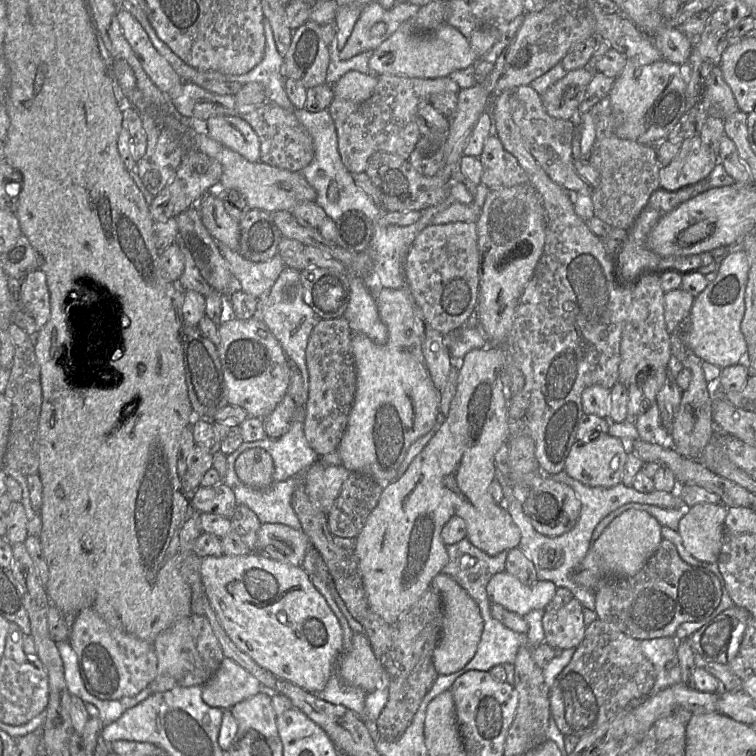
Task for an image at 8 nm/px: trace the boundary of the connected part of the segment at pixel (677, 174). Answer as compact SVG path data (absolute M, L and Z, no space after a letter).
M700 135L686 138L672 161L660 167L660 188L676 191L694 185L706 178L717 162L717 156L701 141Z

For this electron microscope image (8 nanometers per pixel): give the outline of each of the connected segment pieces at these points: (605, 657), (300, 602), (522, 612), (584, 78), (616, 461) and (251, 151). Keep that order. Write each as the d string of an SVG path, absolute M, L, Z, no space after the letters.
M599 618L586 627L582 642L548 692L551 716L563 735L578 738L588 735L649 696L655 683L655 669L642 653L640 641L626 636Z
M253 552L242 556L227 556L222 554L219 557L207 556L202 558L200 561L200 576L204 593L212 609L224 631L239 650L247 654L256 664L268 670L279 679L287 680L311 693L318 693L323 690L331 676L334 665L338 661L339 655L342 654L343 630L327 601L315 588L309 574L301 566L276 561L263 554Z
M506 570L493 575L487 584L487 593L492 603L500 604L520 616L525 616L531 610L546 609L556 590L557 586L548 580L538 580L534 585L527 586Z
M588 67L566 72L563 78L551 85L541 95L541 101L547 114L562 120L571 120L575 114L579 114L580 103L592 76L593 70Z
M609 433L584 442L577 440L566 459L565 471L592 487L613 487L622 482L628 458L624 442Z
M215 116L203 124L206 134L250 162L260 161L260 141L251 125L239 116Z

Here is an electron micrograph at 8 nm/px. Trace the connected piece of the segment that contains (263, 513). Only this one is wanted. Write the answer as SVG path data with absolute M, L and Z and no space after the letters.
M258 441L243 442L234 452L226 456L227 473L222 482L224 482L234 492L237 505L244 505L251 509L256 514L261 524L278 523L294 529L301 529L299 519L291 505L293 492L297 485L302 481L301 476L294 476L281 482L273 482L264 489L255 489L242 483L236 475L234 464L237 457L242 452L257 446Z

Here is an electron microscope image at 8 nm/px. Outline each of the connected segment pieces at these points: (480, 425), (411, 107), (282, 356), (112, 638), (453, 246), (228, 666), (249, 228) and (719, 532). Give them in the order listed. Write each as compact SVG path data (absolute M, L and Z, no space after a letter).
M488 345L484 348L473 349L466 353L462 361L454 361L454 366L459 368L460 374L457 391L451 402L450 409L445 421L443 421L440 428L427 443L427 445L422 449L422 451L413 459L403 475L387 485L381 485L383 490L378 503L369 515L364 527L355 538L356 543L354 546L354 553L358 560L368 603L371 609L387 623L395 622L403 612L412 607L420 598L420 596L430 588L434 577L440 573L441 570L447 565L449 556L447 552L447 546L444 544L441 538L441 530L453 516L459 516L465 521L466 538L475 547L484 551L488 555L495 556L504 550L509 551L512 548L518 547L521 540L520 529L514 523L510 513L494 501L489 491L490 484L496 479L496 466L494 461L495 454L503 443L507 443L509 438L509 417L507 401L504 397L503 385L503 372L506 372L505 351L503 350L503 347L496 345Z
M381 74L376 77L377 84L367 100L356 103L335 95L328 107L337 132L341 160L351 174L365 172L368 159L378 151L409 160L421 136L416 122L419 107L429 103L434 93L457 94L461 90L449 76L424 79Z
M227 315L218 324L218 335L217 351L228 404L243 408L248 417L264 419L283 399L289 386L289 359L281 344L259 315L248 320Z
M82 609L75 616L68 642L77 654L87 692L100 700L114 701L135 696L156 676L157 658L152 643L113 628L91 609Z
M476 223L431 224L418 234L407 254L406 283L425 319L442 335L464 326L476 306L479 295L477 242Z
M224 657L212 678L202 686L202 699L210 707L231 709L262 691L268 692L257 678L234 660Z
M248 209L239 221L240 238L237 252L251 262L265 262L275 256L283 238L272 213Z
M696 504L687 509L678 532L686 550L696 559L717 563L728 507L723 504Z

